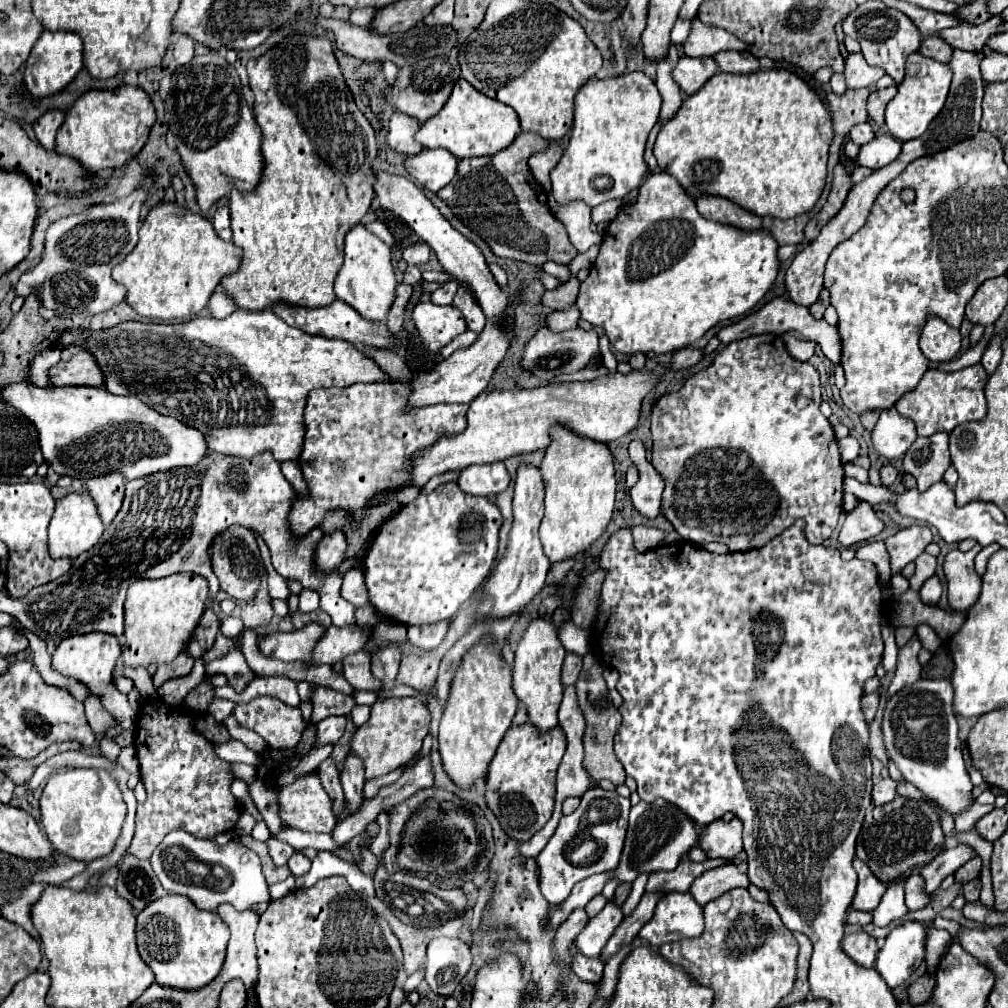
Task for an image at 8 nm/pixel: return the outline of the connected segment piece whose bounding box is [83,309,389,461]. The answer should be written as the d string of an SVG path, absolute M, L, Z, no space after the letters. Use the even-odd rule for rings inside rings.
M237 309L235 313L231 313L227 319L215 319L215 317L197 317L191 319L187 323L179 323L179 325L163 325L163 323L139 323L139 321L125 321L119 323L115 327L109 329L101 329L101 331L91 331L91 337L83 343L85 351L89 351L99 369L105 375L105 389L109 393L115 395L135 395L137 399L141 399L145 405L157 409L161 415L173 415L181 421L185 421L185 425L199 429L205 435L205 441L209 445L209 451L213 453L221 453L221 455L237 455L237 457L253 457L257 453L263 453L265 449L269 449L273 453L273 457L277 461L287 461L287 459L297 459L301 453L301 441L305 437L305 423L303 423L303 409L305 409L305 401L311 389L317 387L349 387L353 383L373 383L373 381L387 381L387 373L379 369L379 365L367 357L363 351L359 351L355 345L343 341L343 339L327 339L323 335L309 335L303 333L301 329L295 329L291 325L287 325L281 317L277 317L275 313L271 313L269 309L261 309L261 311L247 311L247 309Z

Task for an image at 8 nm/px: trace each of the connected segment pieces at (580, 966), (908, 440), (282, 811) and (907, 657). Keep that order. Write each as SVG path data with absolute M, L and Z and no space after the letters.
M577 953L577 957L573 959L573 973L577 977L581 977L585 983L591 983L597 987L601 983L601 977L603 977L603 963L597 959L581 957Z
M895 407L881 411L879 421L871 431L873 447L887 459L903 457L915 439L915 423L909 417L903 417Z
M307 773L295 783L277 787L279 817L293 829L331 833L337 825L333 815L333 801L325 793L317 773Z
M913 635L909 639L909 643L905 643L905 647L899 649L899 659L897 659L897 669L895 669L895 677L889 685L889 695L897 693L899 689L903 689L905 685L915 683L921 675L921 665L917 661L917 653L921 649L921 641L917 639L917 635Z

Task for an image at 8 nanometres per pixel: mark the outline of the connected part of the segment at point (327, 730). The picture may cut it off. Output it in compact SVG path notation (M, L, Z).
M327 717L317 723L317 741L313 747L335 745L345 729L345 717Z

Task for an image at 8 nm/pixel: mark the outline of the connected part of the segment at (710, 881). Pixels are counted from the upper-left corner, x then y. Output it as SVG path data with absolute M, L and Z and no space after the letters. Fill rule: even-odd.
M723 865L709 873L703 873L697 881L693 881L689 893L699 905L705 905L715 897L721 897L721 893L725 893L727 889L749 887L749 885L751 885L749 877L741 873L737 865Z

